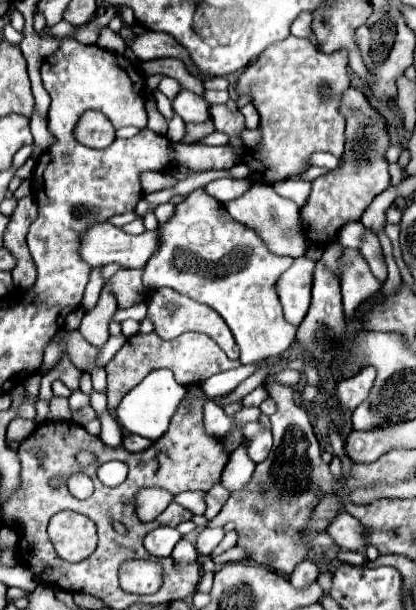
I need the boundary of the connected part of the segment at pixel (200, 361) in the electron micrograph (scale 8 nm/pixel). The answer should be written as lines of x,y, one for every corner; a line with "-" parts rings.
155,332
151,334
135,334
129,338
129,342
125,342
125,346
115,354
115,358
105,366
107,372
107,406
109,410
115,410
117,404
121,402
121,398
135,388
151,370
157,368
167,368
175,374
175,380
181,386
191,386
191,384
201,384
203,380
207,380
211,374
217,372
225,372
229,368
237,368
239,362
237,360
229,360
225,356
225,352
205,334
197,334
197,332
185,332
181,336
177,336
175,340
161,340

